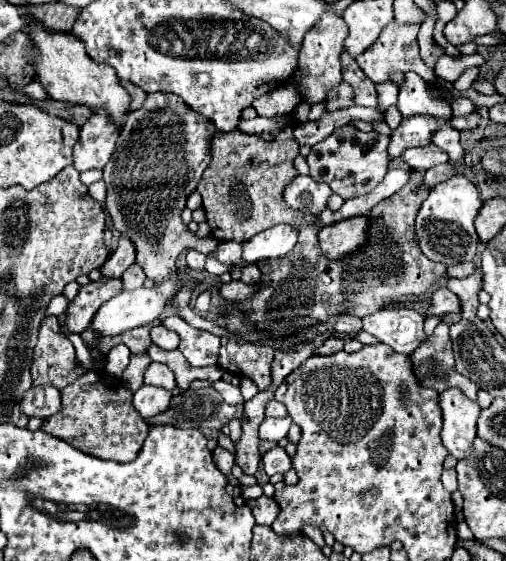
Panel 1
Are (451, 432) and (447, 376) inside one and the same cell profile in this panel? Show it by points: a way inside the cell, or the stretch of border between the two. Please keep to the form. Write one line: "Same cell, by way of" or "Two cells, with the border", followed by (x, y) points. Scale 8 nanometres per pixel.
Two cells, with the border (439, 394), (451, 388), (458, 388), (466, 397), (469, 397), (470, 399), (472, 399), (472, 401), (477, 401)

